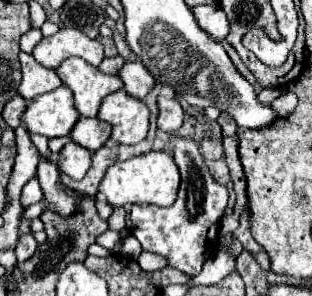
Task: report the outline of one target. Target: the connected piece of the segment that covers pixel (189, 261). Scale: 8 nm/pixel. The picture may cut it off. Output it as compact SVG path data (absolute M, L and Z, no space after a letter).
M172 136L170 150L182 176L180 194L176 202L168 208L158 208L150 204L134 204L130 212L132 216L130 230L144 250L164 256L168 260L168 266L194 278L202 270L202 264L206 262L206 258L212 254L212 250L218 244L218 224L228 204L228 188L224 184L218 184L212 178L208 166L204 164L200 148L194 140Z

